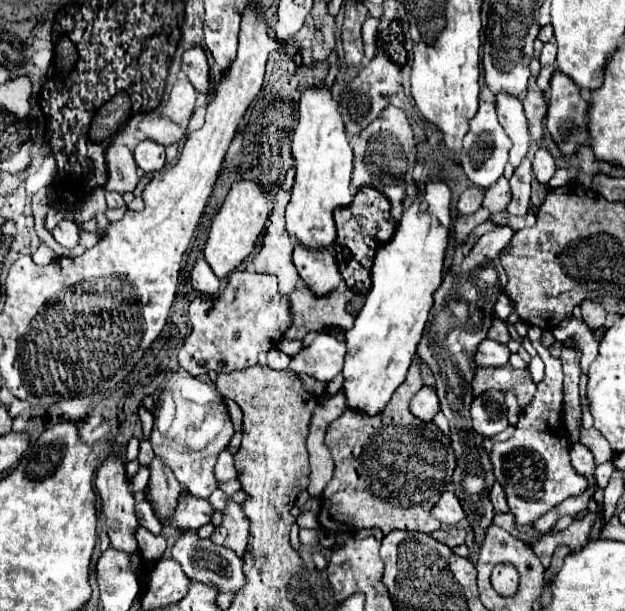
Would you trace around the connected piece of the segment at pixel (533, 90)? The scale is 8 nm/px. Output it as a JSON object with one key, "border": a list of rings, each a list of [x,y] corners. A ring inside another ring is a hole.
{"border":[[[532,58],[529,68],[532,76],[528,82],[528,96],[524,98],[524,112],[526,112],[526,118],[528,118],[530,138],[542,140],[544,138],[544,116],[546,116],[548,98],[536,84],[536,77],[541,70],[539,60]]]}

